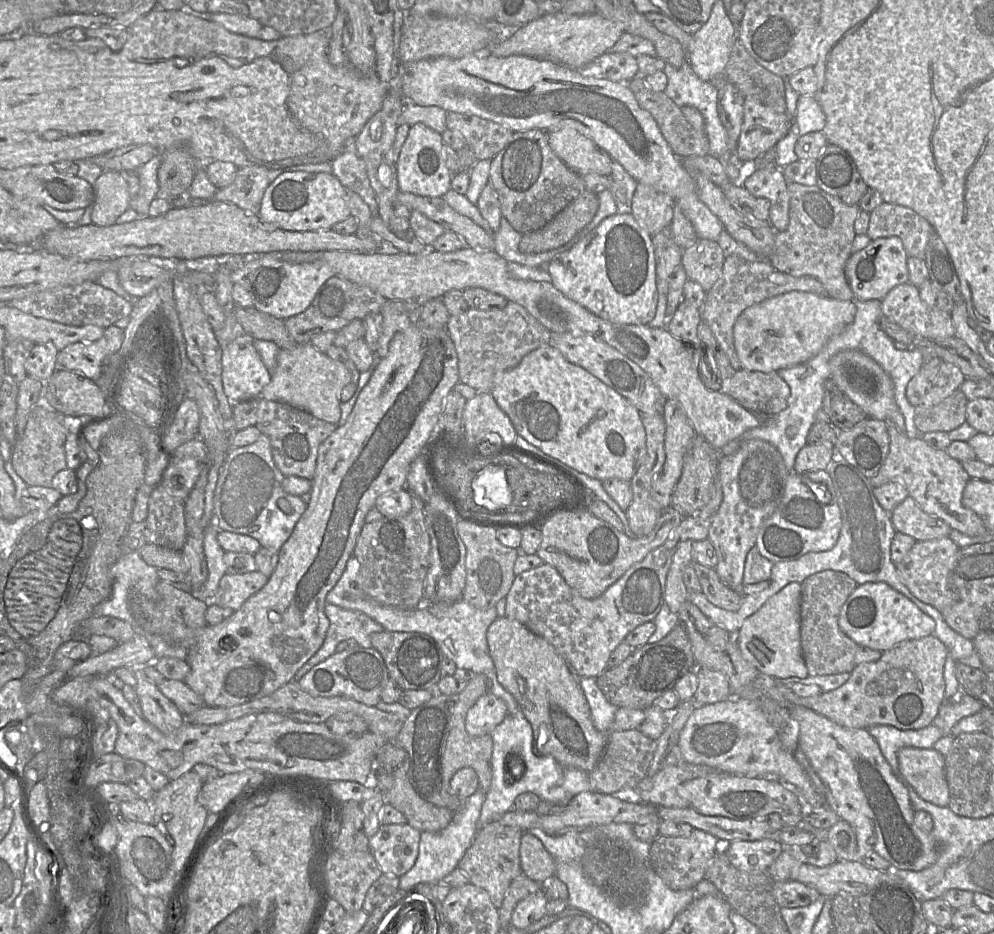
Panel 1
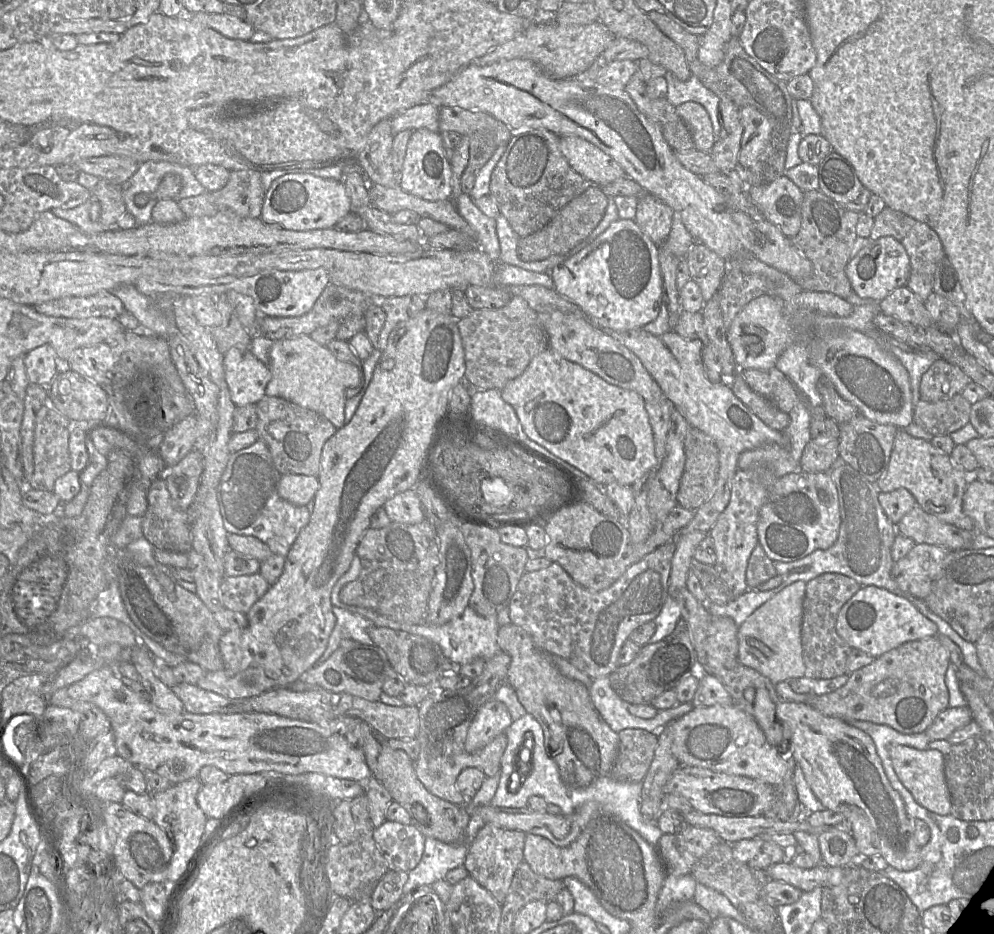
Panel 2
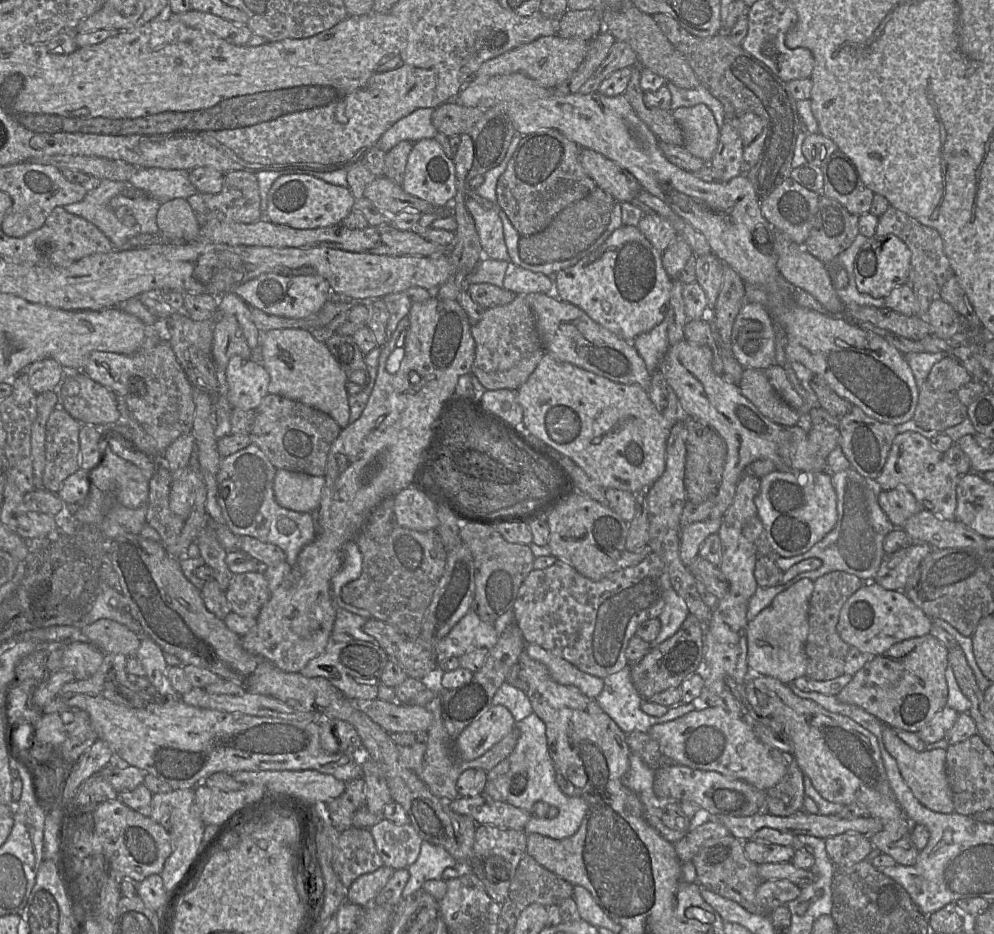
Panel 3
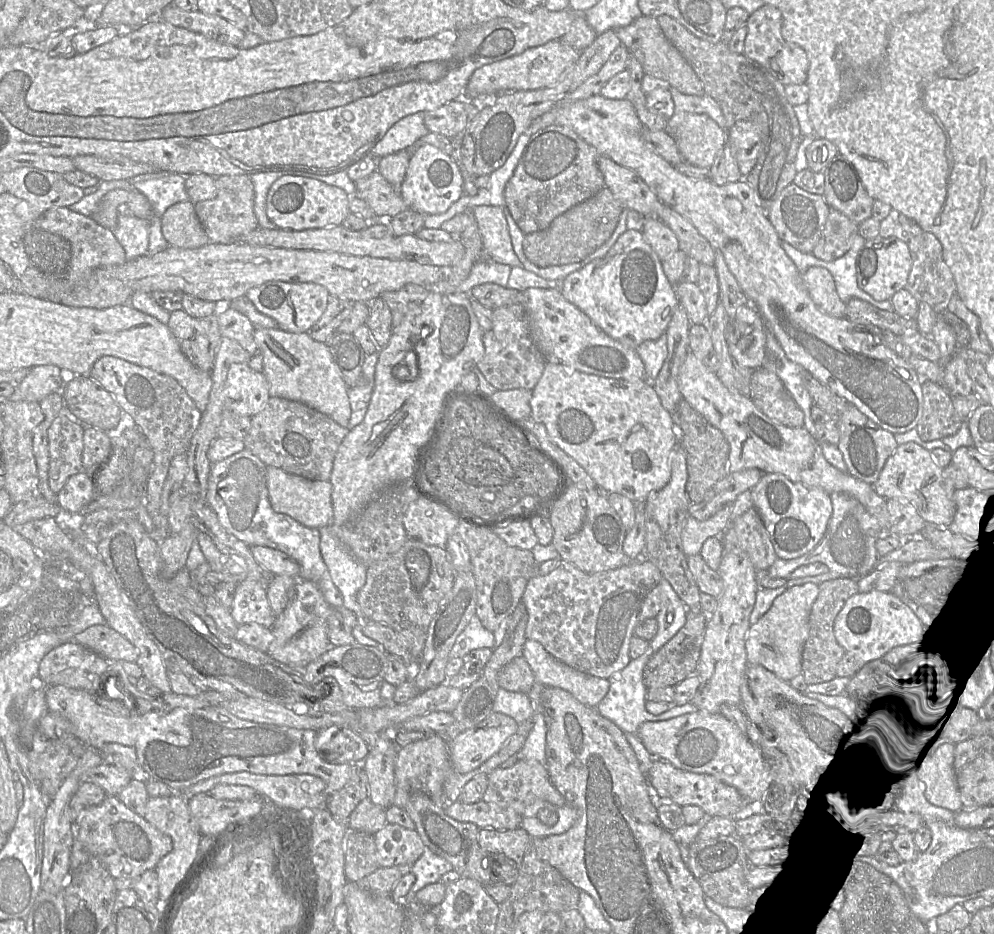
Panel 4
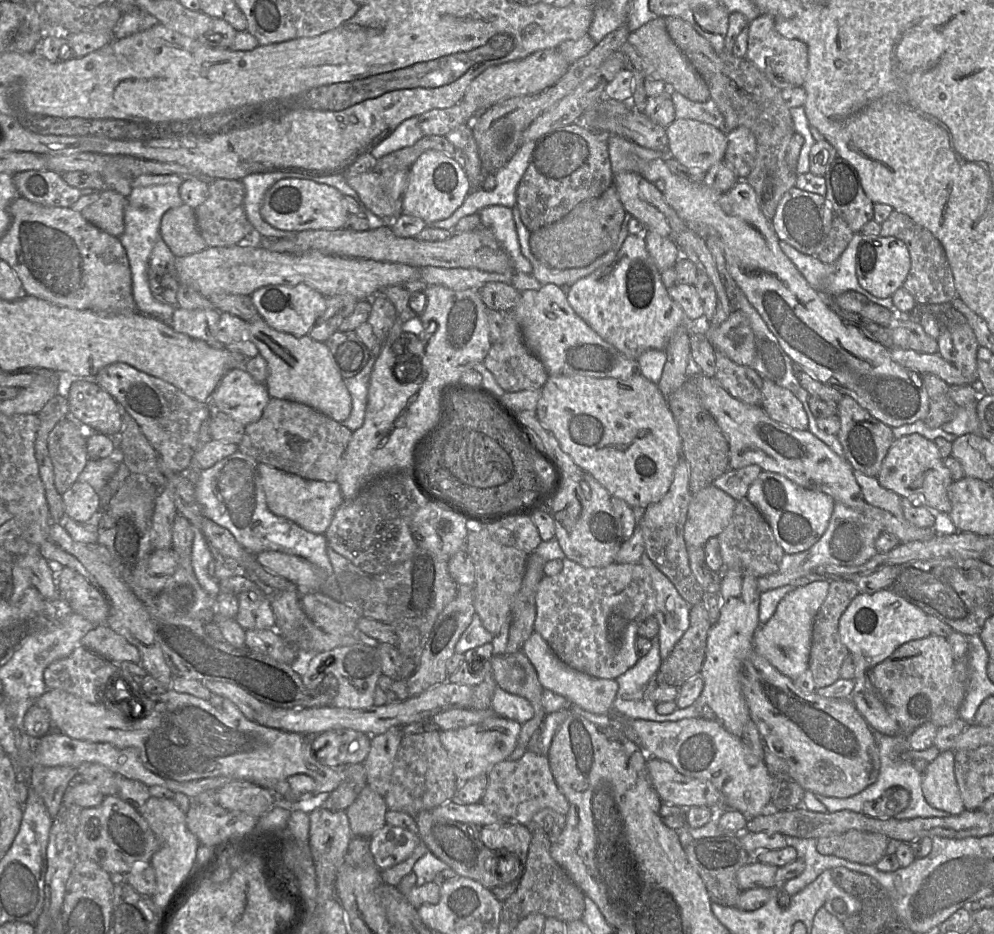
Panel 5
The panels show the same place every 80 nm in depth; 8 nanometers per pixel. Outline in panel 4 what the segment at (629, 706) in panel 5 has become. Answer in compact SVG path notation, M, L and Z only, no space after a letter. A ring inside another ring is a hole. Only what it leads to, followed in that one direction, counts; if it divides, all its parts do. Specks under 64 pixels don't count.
M649 644L648 650L643 655L637 659L631 659L629 664L624 669L615 672L612 676L610 676L607 679L610 683L609 691L596 708L600 715L611 720L625 733L626 738L633 748L639 761L640 769L646 776L652 767L655 757L649 753L641 738L638 736L638 729L640 726L647 721L666 721L685 714L699 711L698 708L692 703L688 703L683 706L675 706L660 715L651 714L646 710L648 690L643 682L643 672L647 662L654 653L655 652L652 651Z

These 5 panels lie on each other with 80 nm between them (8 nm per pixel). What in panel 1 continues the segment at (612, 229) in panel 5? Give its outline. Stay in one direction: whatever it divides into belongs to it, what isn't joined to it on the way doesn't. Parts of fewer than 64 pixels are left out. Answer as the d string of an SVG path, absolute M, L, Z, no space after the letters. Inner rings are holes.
M585 190L543 228L524 234L519 251L537 254L563 246L591 222L598 208L597 193Z

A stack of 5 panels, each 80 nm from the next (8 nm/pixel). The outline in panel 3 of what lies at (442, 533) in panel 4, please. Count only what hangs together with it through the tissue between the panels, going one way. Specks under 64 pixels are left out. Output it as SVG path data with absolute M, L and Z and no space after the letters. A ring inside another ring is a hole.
M412 485L394 495L397 525L412 530L435 530L439 524L437 506L438 504Z

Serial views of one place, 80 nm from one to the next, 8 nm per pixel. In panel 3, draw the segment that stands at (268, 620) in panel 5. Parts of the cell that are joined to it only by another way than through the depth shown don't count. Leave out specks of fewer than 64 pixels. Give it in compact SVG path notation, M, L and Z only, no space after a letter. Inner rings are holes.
M261 570L234 574L225 591L232 612L254 619L269 600L270 594Z

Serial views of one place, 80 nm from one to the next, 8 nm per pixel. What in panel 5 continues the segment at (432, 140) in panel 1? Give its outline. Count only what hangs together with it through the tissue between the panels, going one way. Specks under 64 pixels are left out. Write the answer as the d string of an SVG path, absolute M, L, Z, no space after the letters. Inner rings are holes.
M437 150L420 155L409 170L408 185L403 198L403 213L421 218L427 225L449 218L471 192L465 170L453 158Z

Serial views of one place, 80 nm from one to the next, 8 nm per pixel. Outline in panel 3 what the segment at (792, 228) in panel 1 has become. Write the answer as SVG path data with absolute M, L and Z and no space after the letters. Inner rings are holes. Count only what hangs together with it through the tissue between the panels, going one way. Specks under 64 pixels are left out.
M820 194L815 222L803 246L808 253L825 264L836 291L848 285L848 274L843 267L837 264L836 257L854 242L859 234L858 222L859 216L851 214L837 200Z

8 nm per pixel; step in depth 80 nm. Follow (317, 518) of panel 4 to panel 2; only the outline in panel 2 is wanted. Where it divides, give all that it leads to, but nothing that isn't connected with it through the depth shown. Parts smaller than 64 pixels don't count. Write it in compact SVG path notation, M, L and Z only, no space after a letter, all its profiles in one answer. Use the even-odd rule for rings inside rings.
M301 474L281 475L278 485L279 496L296 506L307 506L313 501L319 488L318 477Z

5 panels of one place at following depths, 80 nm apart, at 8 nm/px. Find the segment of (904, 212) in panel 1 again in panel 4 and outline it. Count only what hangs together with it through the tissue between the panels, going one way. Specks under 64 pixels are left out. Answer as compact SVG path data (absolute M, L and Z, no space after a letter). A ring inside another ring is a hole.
M891 209L889 215L880 222L879 236L897 237L905 242L910 250L912 266L905 286L918 302L926 302L932 307L944 307L956 293L956 283L951 269L943 257L939 239L931 232L922 229L915 221L901 212Z

